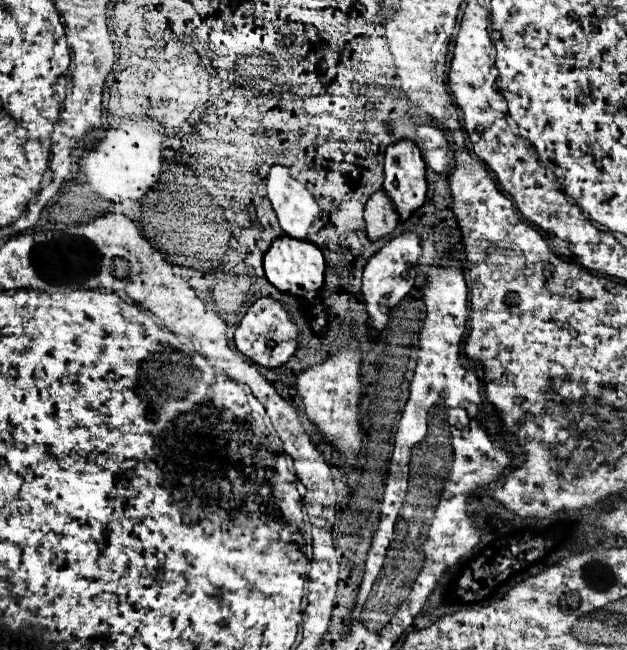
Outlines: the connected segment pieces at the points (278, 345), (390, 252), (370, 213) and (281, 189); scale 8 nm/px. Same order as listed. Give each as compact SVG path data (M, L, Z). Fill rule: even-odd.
M259 298L245 312L237 332L235 346L241 354L245 354L251 362L261 364L265 368L275 368L285 364L297 350L297 324L289 316L287 308L273 298Z
M405 232L389 242L383 244L383 248L373 254L363 270L363 300L367 304L367 314L369 314L369 324L375 328L375 332L385 328L387 322L387 312L381 310L381 304L387 302L389 308L399 304L399 300L413 288L415 276L417 276L417 260L421 256L421 238L415 232Z
M377 190L365 204L365 224L371 240L393 232L393 228L399 224L397 208L393 208L393 202L389 196L385 196L385 190Z
M275 164L267 178L267 196L285 234L291 238L305 238L319 214L319 206L307 188L297 182L285 166Z

